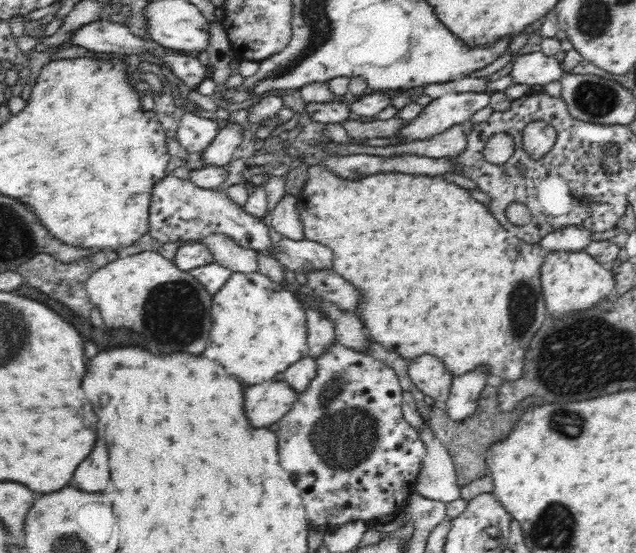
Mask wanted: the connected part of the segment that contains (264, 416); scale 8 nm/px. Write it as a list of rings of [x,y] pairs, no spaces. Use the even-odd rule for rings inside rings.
[[[271,381],[249,387],[249,417],[253,419],[253,425],[276,425],[293,407],[299,394],[286,381]]]

